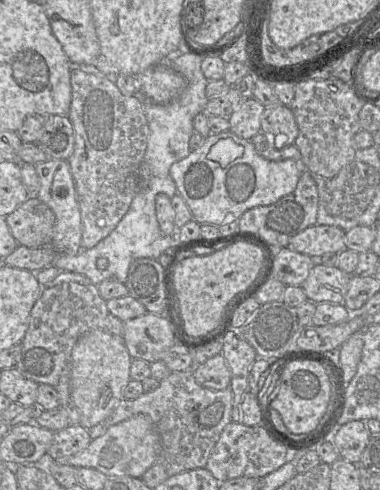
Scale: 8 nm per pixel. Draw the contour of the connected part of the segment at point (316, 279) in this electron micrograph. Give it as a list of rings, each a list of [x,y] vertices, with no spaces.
[[[315,264],[301,287],[308,300],[315,304],[332,302],[343,304],[352,275],[337,266]]]

